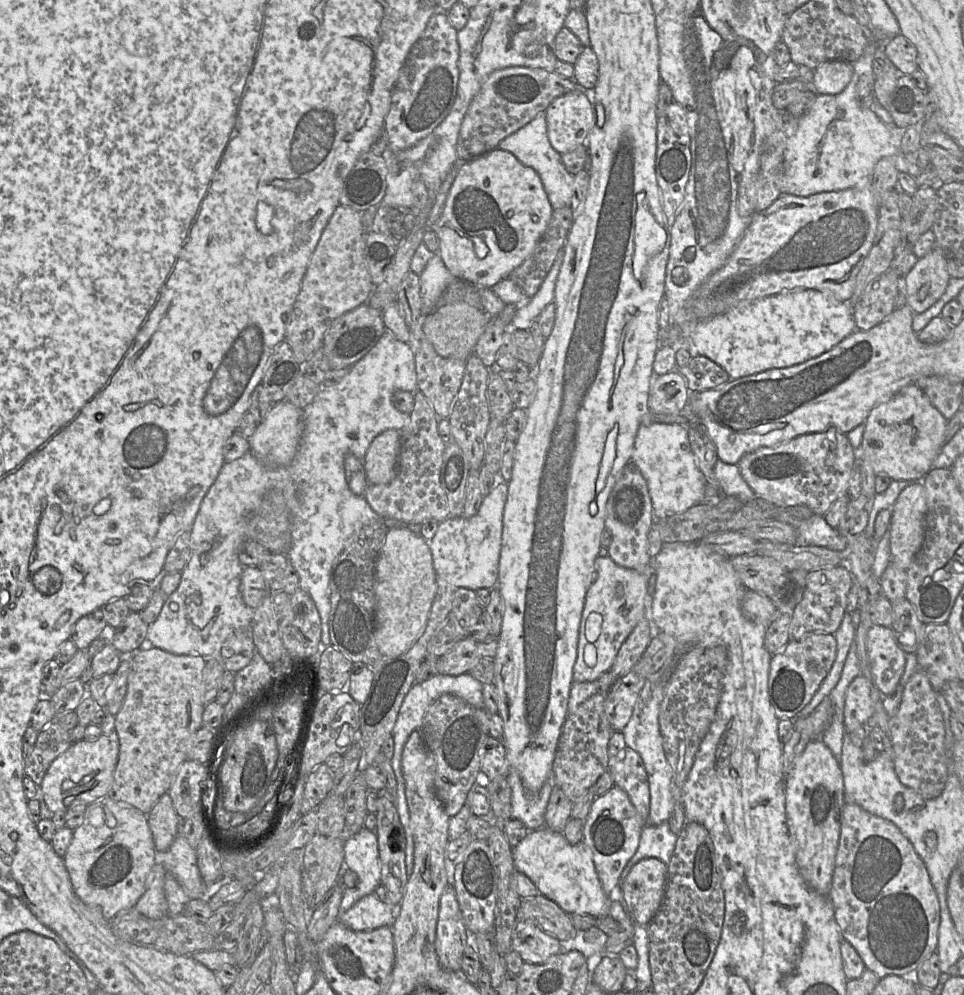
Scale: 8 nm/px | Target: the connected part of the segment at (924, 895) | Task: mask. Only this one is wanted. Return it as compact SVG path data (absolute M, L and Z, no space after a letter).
M846 802L843 808L829 898L843 940L855 948L866 968L880 979L889 975L914 979L916 970L937 950L940 903L925 863L895 824L855 803Z

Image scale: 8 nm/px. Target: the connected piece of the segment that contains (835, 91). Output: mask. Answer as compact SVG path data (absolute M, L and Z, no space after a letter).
M823 63L813 71L812 89L817 95L838 95L846 89L853 74L853 65L850 63Z

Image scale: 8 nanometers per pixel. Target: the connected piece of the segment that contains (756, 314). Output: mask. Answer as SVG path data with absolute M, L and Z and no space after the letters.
M798 289L744 301L726 312L699 322L690 333L686 347L723 367L731 379L772 368L784 368L817 357L833 348L856 330L847 302L816 289Z

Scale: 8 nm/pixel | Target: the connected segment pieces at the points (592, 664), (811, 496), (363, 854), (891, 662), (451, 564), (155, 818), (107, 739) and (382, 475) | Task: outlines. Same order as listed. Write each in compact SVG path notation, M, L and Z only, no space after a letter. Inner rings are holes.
M608 556L596 557L594 580L586 592L579 625L577 657L573 667L574 682L596 681L611 669L621 645L646 615L647 586L653 573L655 570L652 559L649 568L634 570L618 566ZM591 613L597 613L601 618L599 637L592 643L588 642L585 636L586 621Z
M837 429L806 433L773 447L761 447L745 454L738 466L749 487L778 508L805 506L813 514L824 516L830 507L846 495L858 452L846 434Z
M362 827L343 842L342 873L351 870L358 876L355 888L345 888L340 914L349 910L363 897L370 895L381 884L378 843L375 831Z
M871 626L867 633L867 651L870 666L870 679L882 697L892 693L903 675L906 653L899 647L891 627Z
M508 482L498 483L484 496L474 516L449 517L439 523L433 538L427 540L437 577L444 579L455 588L463 587L473 591L497 586L503 511L507 493Z
M168 793L163 794L157 800L147 814L147 820L156 851L164 853L179 832L179 817Z
M115 730L109 735L102 734L95 741L73 742L47 769L39 786L39 796L53 813L66 811L73 804L89 805L107 796L113 782L118 753L119 740Z
M386 430L374 438L363 459L369 484L387 484L395 477L399 452L400 431Z

